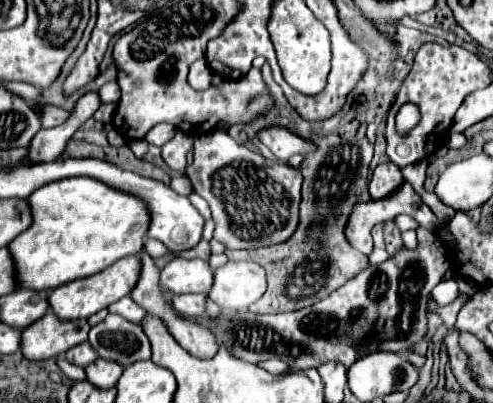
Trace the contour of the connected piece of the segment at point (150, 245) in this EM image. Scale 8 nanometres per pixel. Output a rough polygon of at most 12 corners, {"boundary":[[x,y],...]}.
{"boundary":[[146,240],[144,250],[154,260],[164,258],[170,250],[158,240]]}

